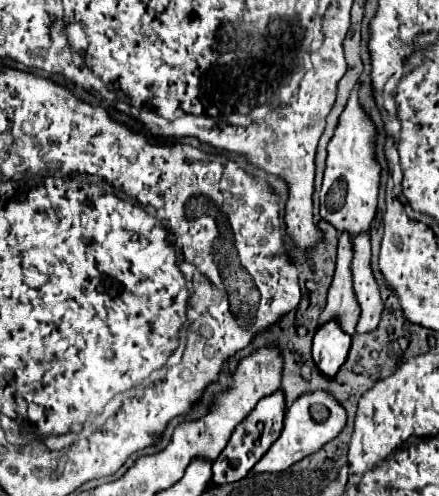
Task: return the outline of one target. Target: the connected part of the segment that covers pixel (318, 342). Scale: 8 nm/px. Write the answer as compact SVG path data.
M325 324L313 338L313 362L327 378L335 378L341 364L347 358L351 336L347 336L337 324Z

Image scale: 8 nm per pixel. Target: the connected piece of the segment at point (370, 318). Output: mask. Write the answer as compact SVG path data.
M365 232L363 236L357 236L353 240L353 260L351 260L355 298L361 308L357 334L375 330L375 324L379 324L379 316L383 312L379 286L373 278L369 260L371 260L371 244L369 244L369 232Z

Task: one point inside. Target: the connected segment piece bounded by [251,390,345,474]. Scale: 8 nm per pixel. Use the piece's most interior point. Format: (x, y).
(301, 436)

